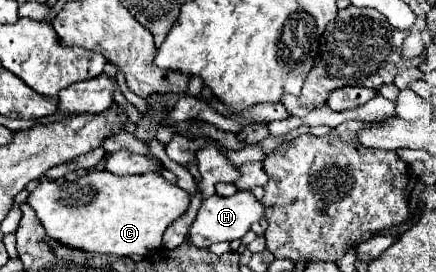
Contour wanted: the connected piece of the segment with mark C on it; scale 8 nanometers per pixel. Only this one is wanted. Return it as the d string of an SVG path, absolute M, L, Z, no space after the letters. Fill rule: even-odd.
M90 171L74 183L58 187L56 181L40 181L28 195L28 205L36 211L38 221L48 237L70 249L104 255L148 255L160 249L168 225L188 209L188 193L168 183L160 173L118 177L108 171Z

